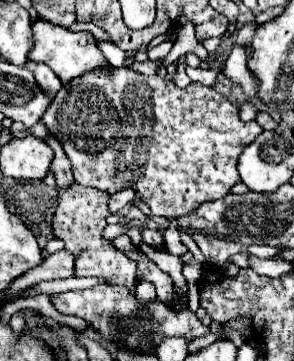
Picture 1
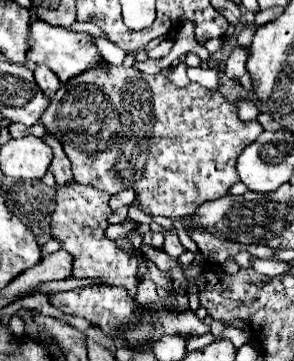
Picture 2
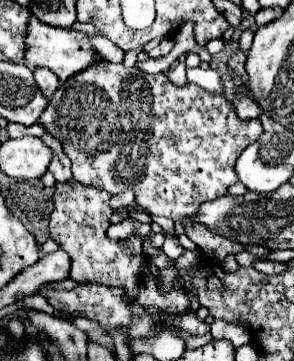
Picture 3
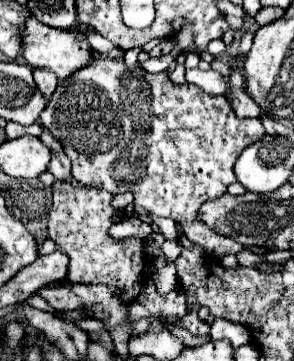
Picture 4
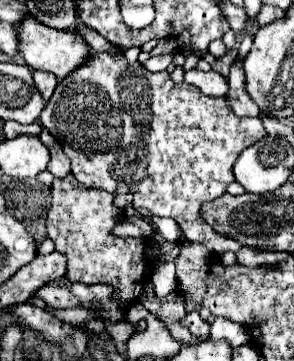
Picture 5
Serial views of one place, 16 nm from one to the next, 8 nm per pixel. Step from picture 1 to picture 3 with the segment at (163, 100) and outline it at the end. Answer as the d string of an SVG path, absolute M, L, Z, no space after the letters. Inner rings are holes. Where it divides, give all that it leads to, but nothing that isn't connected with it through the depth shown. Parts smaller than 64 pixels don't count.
M100 56L100 60L96 60L92 66L80 70L76 76L70 76L66 82L62 82L62 84L58 86L58 90L54 92L54 96L50 98L46 110L44 110L42 116L40 116L40 124L42 124L56 140L60 140L60 144L62 144L66 156L72 160L72 176L74 176L76 182L80 182L80 184L84 184L84 186L94 186L94 188L106 190L106 192L110 192L110 194L120 194L120 192L132 190L134 196L136 196L136 200L134 200L136 210L142 210L142 212L146 212L146 214L150 214L150 216L166 216L166 218L172 218L172 220L180 222L180 224L184 226L186 236L188 236L194 244L198 244L200 248L204 248L204 252L206 252L206 256L208 256L210 260L222 262L228 254L238 254L240 250L244 250L242 244L238 244L238 242L234 242L234 240L230 240L230 238L218 236L218 234L214 234L212 230L208 230L204 224L196 222L196 212L198 212L200 204L204 204L206 200L216 200L216 198L220 198L220 196L226 194L228 186L236 182L236 172L234 172L234 162L236 162L236 158L242 154L242 150L244 150L246 146L250 146L252 142L256 142L256 140L264 134L264 128L262 128L262 124L260 124L258 118L240 120L240 118L234 114L232 104L230 104L222 94L208 94L208 92L204 92L204 90L202 90L200 86L196 86L196 84L176 86L176 84L172 84L172 82L168 80L168 76L166 76L164 72L160 72L160 74L146 74L146 72L142 72L142 70L136 68L136 66L128 68L124 62L116 64L116 62L110 62L110 60L106 60L106 58Z

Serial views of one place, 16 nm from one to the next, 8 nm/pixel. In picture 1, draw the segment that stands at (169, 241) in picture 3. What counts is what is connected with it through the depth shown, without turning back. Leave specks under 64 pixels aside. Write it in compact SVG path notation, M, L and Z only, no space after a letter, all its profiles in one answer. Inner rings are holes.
M170 224L170 228L164 232L164 250L166 250L168 254L172 254L172 256L182 256L182 252L188 250L188 248L180 242L176 224Z

